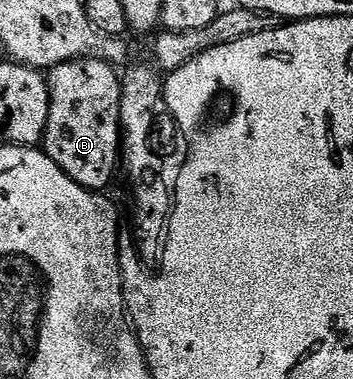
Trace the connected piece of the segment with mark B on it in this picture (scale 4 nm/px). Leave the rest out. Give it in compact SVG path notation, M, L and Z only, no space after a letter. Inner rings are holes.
M94 55L81 57L77 61L66 61L56 65L46 74L49 91L49 119L47 132L43 134L42 148L81 187L96 191L106 190L106 185L115 177L115 164L121 161L121 126L119 108L123 98L123 82L120 74L115 74L116 66Z

